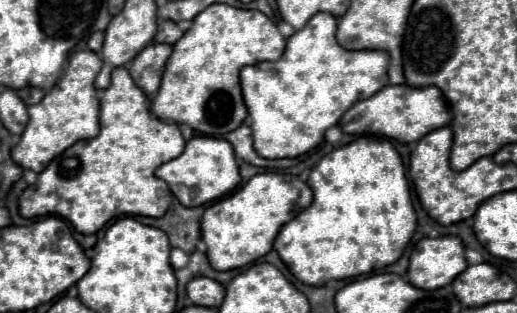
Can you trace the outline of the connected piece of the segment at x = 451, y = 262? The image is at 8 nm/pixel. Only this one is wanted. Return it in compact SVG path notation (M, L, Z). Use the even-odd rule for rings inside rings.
M458 236L422 238L410 256L408 278L422 290L436 290L450 284L466 266L464 244Z

